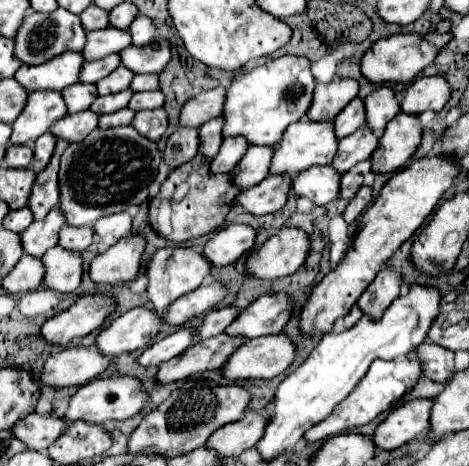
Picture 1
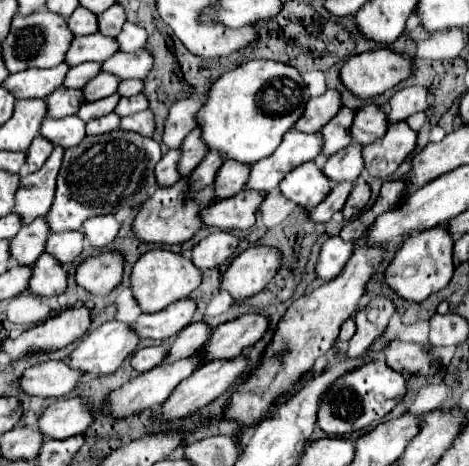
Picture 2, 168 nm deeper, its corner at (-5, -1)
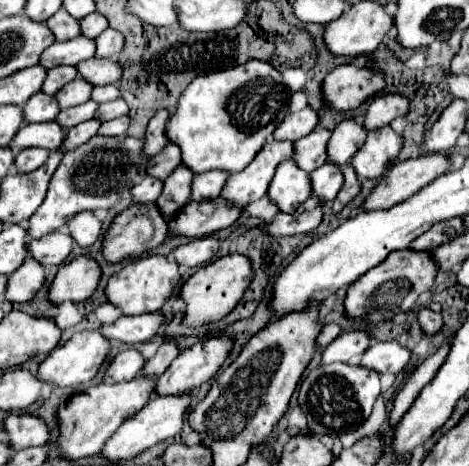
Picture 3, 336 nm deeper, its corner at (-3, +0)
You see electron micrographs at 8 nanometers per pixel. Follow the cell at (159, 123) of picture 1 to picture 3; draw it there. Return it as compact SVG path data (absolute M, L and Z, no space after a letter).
M118 117L112 121L106 121L104 127L100 127L100 135L124 135L130 127L130 119L128 117Z

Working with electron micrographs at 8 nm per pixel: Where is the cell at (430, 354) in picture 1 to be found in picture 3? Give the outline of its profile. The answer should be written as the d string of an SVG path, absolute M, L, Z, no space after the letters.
M386 341L386 343L372 343L368 347L370 351L364 353L362 357L362 365L368 369L374 369L378 373L400 373L408 359L410 359L410 351L406 347L402 347L398 341Z

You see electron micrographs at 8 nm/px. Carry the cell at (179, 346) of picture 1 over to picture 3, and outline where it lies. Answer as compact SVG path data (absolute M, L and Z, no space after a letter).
M126 349L120 351L108 365L106 371L106 383L122 383L122 381L130 381L134 379L146 365L146 359L142 357L140 351L136 349Z

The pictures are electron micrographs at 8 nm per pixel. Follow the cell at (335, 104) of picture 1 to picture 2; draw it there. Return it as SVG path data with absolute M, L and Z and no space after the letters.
M326 90L322 96L308 100L302 118L294 124L298 132L320 132L326 122L340 110L340 94L336 90Z

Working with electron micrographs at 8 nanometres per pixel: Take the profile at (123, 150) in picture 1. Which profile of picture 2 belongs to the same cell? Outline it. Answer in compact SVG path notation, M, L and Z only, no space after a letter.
M124 130L88 136L82 144L66 148L56 180L56 198L46 214L50 232L80 230L82 222L92 216L112 214L118 208L140 206L158 188L154 180L154 166L160 158L162 152L158 142Z

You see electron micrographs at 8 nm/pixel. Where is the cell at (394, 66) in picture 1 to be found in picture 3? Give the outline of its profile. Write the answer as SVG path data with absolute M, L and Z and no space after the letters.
M354 63L332 69L322 83L324 99L328 99L330 105L338 111L356 109L368 97L380 95L382 91L384 73L376 71L374 67L358 67Z

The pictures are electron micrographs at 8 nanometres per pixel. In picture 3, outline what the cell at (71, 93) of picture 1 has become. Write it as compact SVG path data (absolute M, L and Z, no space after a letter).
M36 93L32 99L24 105L24 121L26 123L42 123L52 121L60 113L60 105L56 103L56 97L46 93Z

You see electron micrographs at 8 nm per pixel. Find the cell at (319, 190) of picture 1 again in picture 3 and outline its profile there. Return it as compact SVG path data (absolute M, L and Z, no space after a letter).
M294 159L280 163L276 175L268 187L268 197L284 211L292 213L300 203L312 195L310 175L298 167Z

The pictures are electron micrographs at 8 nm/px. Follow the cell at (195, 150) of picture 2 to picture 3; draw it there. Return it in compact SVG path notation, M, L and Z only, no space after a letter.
M168 143L162 153L150 157L150 161L146 163L146 171L164 181L180 165L180 161L182 161L180 147L176 143Z

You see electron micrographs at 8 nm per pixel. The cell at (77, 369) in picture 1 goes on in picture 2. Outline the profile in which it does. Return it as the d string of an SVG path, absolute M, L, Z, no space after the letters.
M50 360L44 364L36 364L32 368L26 368L24 374L14 380L14 384L30 396L60 398L70 394L80 380L82 380L82 372L74 372L62 360L58 362Z

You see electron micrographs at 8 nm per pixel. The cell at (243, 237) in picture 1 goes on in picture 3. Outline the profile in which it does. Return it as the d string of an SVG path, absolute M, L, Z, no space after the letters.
M208 235L208 237L192 239L190 243L174 249L174 259L186 267L202 267L204 263L214 259L218 249L220 249L220 241Z

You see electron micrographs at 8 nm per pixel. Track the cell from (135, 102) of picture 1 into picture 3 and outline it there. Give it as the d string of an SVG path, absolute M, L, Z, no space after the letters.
M118 97L116 101L110 101L110 103L102 103L100 111L96 111L96 119L100 119L100 121L110 121L110 119L116 119L122 115L128 115L128 105L122 97Z

